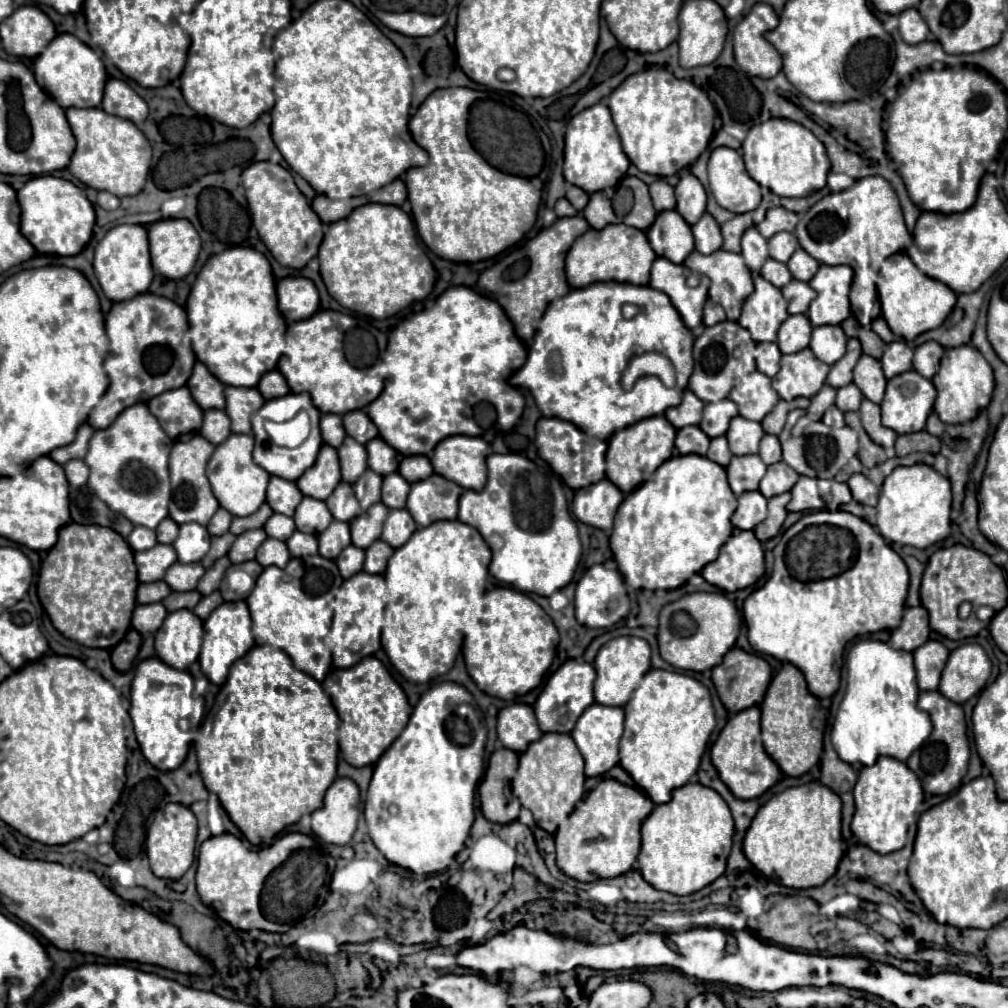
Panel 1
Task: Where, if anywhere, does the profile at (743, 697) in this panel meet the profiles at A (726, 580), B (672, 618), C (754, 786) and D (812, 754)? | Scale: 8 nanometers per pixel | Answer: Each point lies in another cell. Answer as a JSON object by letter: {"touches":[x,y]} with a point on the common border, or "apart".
{"A":"apart","B":{"touches":[722,659]},"C":{"touches":[744,708]},"D":{"touches":[766,690]}}

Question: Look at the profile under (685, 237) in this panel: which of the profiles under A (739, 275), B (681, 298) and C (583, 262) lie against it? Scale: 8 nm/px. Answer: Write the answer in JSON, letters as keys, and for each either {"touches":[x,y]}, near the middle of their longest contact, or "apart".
{"A":{"touches":[687,256]},"B":{"touches":[670,260]},"C":{"touches":[650,244]}}

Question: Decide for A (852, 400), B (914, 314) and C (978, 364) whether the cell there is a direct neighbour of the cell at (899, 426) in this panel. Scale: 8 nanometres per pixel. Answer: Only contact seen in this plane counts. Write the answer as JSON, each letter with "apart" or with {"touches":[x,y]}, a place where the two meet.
{"A":"apart","B":"apart","C":{"touches":[935,394]}}

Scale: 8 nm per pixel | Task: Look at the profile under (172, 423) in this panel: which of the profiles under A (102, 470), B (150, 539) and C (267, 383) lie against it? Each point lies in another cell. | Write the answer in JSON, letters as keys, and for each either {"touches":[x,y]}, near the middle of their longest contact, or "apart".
{"A":{"touches":[158,422]},"B":"apart","C":"apart"}

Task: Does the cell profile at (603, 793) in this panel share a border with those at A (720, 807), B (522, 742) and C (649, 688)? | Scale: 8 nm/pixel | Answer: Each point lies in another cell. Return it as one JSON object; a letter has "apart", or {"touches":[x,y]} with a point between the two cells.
{"A":{"touches":[641,836]},"B":"apart","C":{"touches":[636,785]}}

